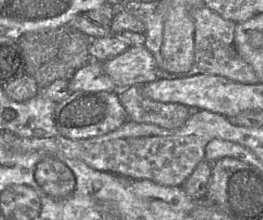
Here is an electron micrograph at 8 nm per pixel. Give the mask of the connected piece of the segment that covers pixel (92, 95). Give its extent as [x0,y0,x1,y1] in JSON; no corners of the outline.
[54,91,128,139]

